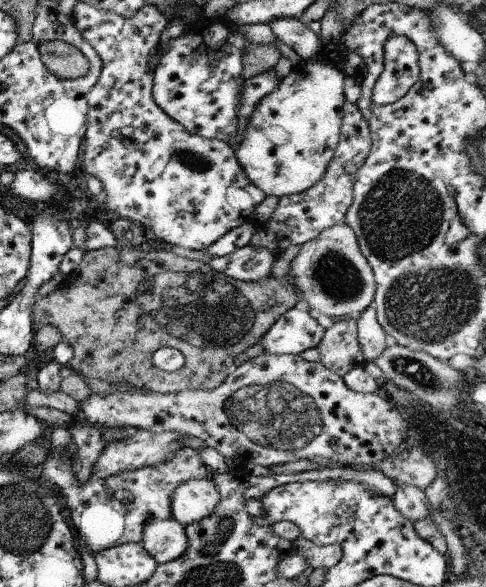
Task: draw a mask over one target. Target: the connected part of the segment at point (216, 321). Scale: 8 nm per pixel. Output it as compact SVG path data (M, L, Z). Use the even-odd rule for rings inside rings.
M108 246L99 250L86 252L77 272L67 278L65 277L63 283L54 292L40 297L35 304L35 308L32 308L32 321L35 320L38 328L41 328L44 324L54 324L60 330L61 336L70 344L73 351L72 360L68 362L68 366L84 378L104 380L110 383L110 385L124 382L124 384L141 387L145 390L148 389L158 394L172 394L182 390L195 389L213 390L226 380L228 374L234 372L234 358L238 354L259 343L260 338L266 334L268 328L271 328L276 320L280 319L280 316L299 306L298 291L285 278L272 278L269 276L258 281L240 281L225 276L222 272L217 272L202 261L189 260L188 258L178 257L166 250L154 250L152 248L148 249L148 254L136 266L128 266L128 264L120 263L120 249L120 247L114 248ZM164 346L176 348L184 354L185 364L181 371L159 371L154 366L154 352Z

